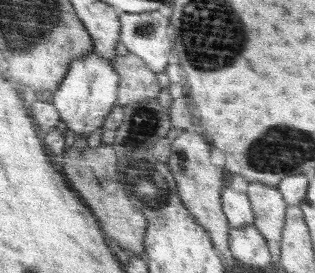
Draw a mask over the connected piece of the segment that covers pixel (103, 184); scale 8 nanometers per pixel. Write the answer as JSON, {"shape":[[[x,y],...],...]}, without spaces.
{"shape":[[[99,145],[95,149],[89,147],[82,151],[76,147],[65,149],[65,152],[59,157],[62,159],[63,171],[66,178],[70,181],[70,186],[82,196],[82,200],[89,204],[90,208],[96,213],[98,220],[101,220],[101,227],[105,228],[106,234],[114,239],[128,254],[144,254],[145,235],[149,222],[140,209],[137,209],[131,202],[126,202],[128,198],[124,196],[124,206],[122,200],[116,200],[116,192],[124,192],[125,185],[122,182],[116,182],[118,175],[126,182],[126,167],[118,164],[119,157],[110,145]]]}

